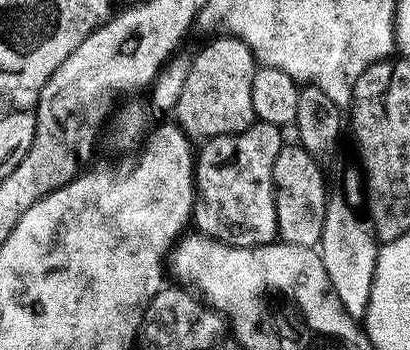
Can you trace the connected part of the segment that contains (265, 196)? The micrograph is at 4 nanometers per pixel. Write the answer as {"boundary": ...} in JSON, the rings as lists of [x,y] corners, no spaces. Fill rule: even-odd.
{"boundary":[[[254,122],[242,132],[212,136],[200,145],[195,156],[195,196],[223,231],[257,232],[259,244],[278,239],[273,167],[283,146],[281,132],[278,125]]]}

